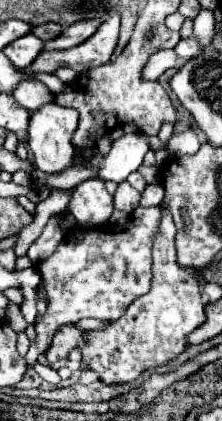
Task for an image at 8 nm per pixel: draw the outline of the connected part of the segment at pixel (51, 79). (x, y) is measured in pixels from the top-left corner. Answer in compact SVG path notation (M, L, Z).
M43 73L43 75L35 75L39 81L43 81L47 87L49 87L49 91L51 93L55 93L55 95L59 95L63 89L65 89L65 85L55 77L55 75L49 75L49 73Z

